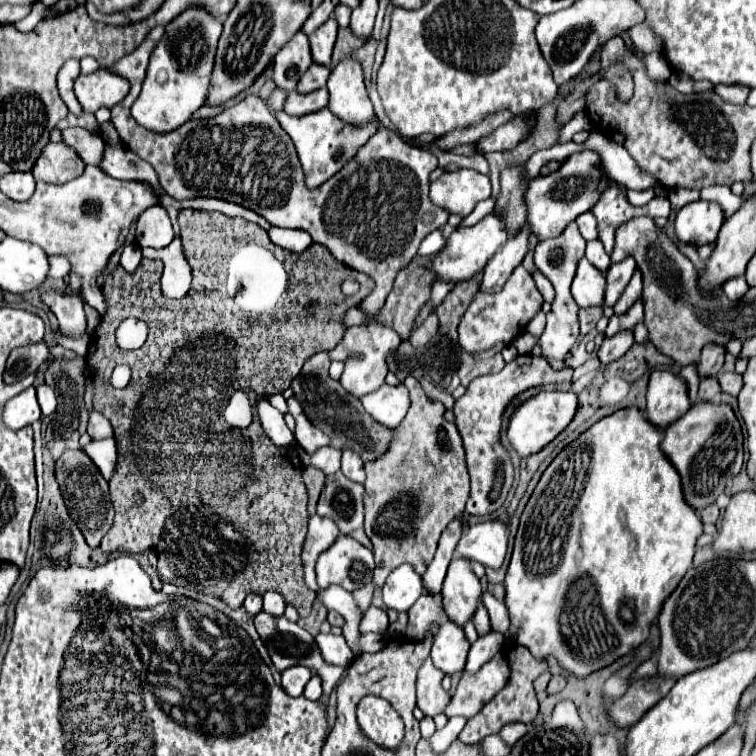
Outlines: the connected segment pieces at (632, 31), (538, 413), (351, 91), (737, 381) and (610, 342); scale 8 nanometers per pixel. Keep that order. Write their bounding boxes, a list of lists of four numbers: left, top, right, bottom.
[[627,24,661,52],[507,390,577,458],[327,56,377,126],[719,372,743,396],[599,330,633,364]]

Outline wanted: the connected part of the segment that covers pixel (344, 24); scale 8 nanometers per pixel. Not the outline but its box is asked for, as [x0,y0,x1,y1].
[335,4,351,36]

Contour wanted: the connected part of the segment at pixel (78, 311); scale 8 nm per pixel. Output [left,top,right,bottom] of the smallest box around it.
[41,290,87,338]

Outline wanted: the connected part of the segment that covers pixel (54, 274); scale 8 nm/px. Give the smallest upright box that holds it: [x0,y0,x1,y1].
[49,256,71,278]

